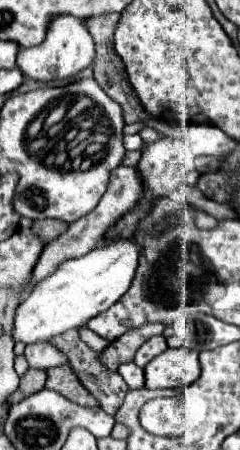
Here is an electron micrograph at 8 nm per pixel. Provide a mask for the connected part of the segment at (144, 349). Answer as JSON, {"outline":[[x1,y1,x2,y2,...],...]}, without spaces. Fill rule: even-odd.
{"outline":[[153,336,153,338,149,338,149,340,137,350,133,362,135,362,139,368,145,368,145,364,147,364,151,358,155,358,157,354,161,354,163,350,167,350,165,338,163,338,163,336]]}

